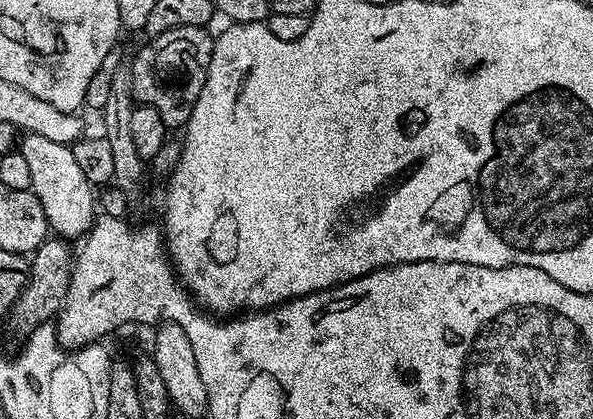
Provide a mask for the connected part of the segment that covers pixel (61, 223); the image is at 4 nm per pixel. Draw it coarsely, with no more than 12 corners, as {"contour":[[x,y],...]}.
{"contour":[[26,135],[30,188],[51,230],[81,238],[96,193],[70,146]]}

